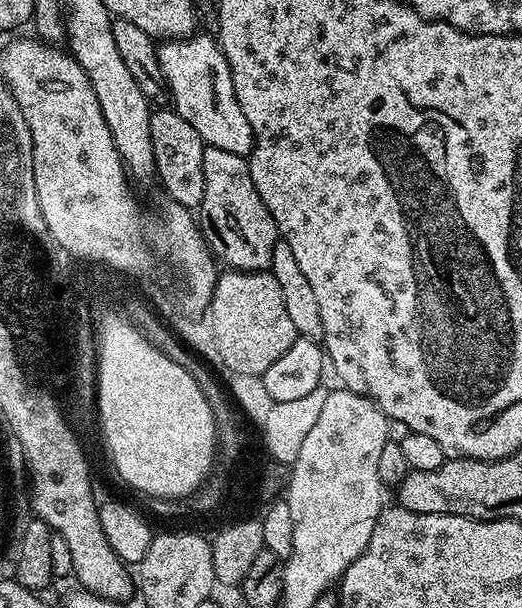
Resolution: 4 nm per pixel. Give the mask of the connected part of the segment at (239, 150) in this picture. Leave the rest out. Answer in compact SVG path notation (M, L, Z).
M199 34L194 38L160 43L158 50L159 65L167 79L169 100L172 100L170 103L174 111L179 112L181 118L197 130L197 134L201 134L204 145L229 150L229 154L244 158L250 157L255 135L249 126L249 118L245 118L245 110L241 110L241 102L237 102L233 74L218 39L214 35Z

